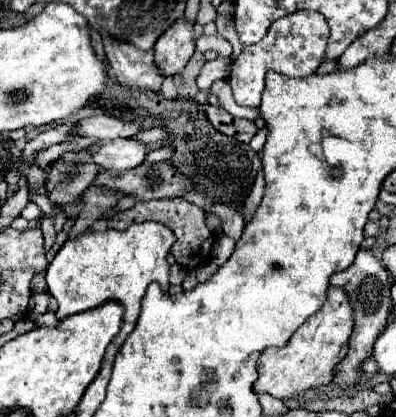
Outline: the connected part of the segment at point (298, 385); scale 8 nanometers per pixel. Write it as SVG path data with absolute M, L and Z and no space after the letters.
M329 288L327 300L323 308L309 316L303 326L291 336L287 346L283 348L267 348L261 352L257 360L259 378L253 386L255 392L271 394L279 400L287 400L293 396L301 396L307 390L317 386L325 386L333 380L333 370L345 358L349 350L349 336L353 328L353 310L349 306L349 298L341 288Z

